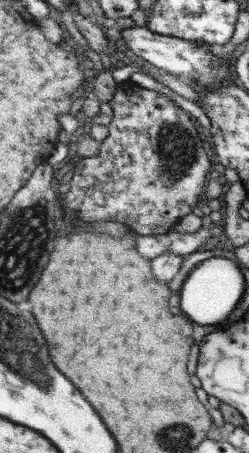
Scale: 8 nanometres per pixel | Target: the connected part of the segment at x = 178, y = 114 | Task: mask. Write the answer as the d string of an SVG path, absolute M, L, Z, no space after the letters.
M139 85L133 86L128 95L118 86L109 103L115 112L113 122L108 124L111 135L103 142L98 156L82 158L75 166L71 190L64 196L65 201L76 210L72 213L73 217L83 221L124 222L139 235L169 234L177 224L181 224L184 216L195 212L199 198L209 187L209 175L213 168L207 154L210 148L205 148L205 138L201 138L201 132L189 112L178 106L171 96L148 91Z

